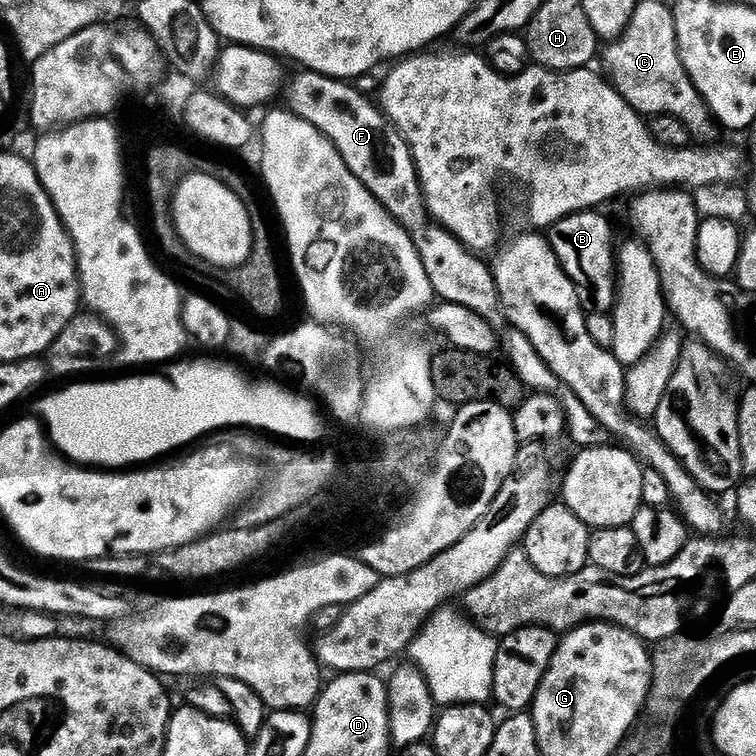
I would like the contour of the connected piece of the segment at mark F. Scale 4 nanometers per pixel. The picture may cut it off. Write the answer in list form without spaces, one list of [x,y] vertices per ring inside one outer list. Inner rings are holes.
[[[307,70],[287,81],[287,107],[298,118],[310,122],[336,147],[348,169],[364,183],[380,205],[395,218],[396,223],[412,237],[412,244],[420,256],[422,266],[430,278],[433,293],[445,304],[457,304],[489,322],[502,316],[500,295],[492,283],[487,263],[465,248],[455,236],[433,222],[420,189],[420,175],[408,149],[408,141],[392,127],[387,116],[372,104],[351,83],[319,76]]]

